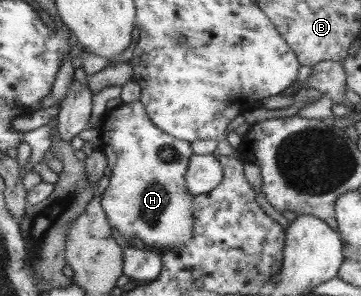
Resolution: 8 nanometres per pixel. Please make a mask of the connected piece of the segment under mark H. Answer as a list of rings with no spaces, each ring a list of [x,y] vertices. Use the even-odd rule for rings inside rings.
[[[139,101],[120,103],[113,108],[106,108],[102,122],[97,128],[99,140],[97,148],[103,152],[106,166],[110,168],[109,183],[105,188],[100,205],[109,227],[115,228],[123,237],[139,238],[144,248],[167,252],[181,243],[187,243],[193,235],[193,216],[191,216],[191,196],[185,188],[185,173],[191,157],[190,144],[184,140],[177,140],[173,136],[160,131],[145,114],[143,104]]]

